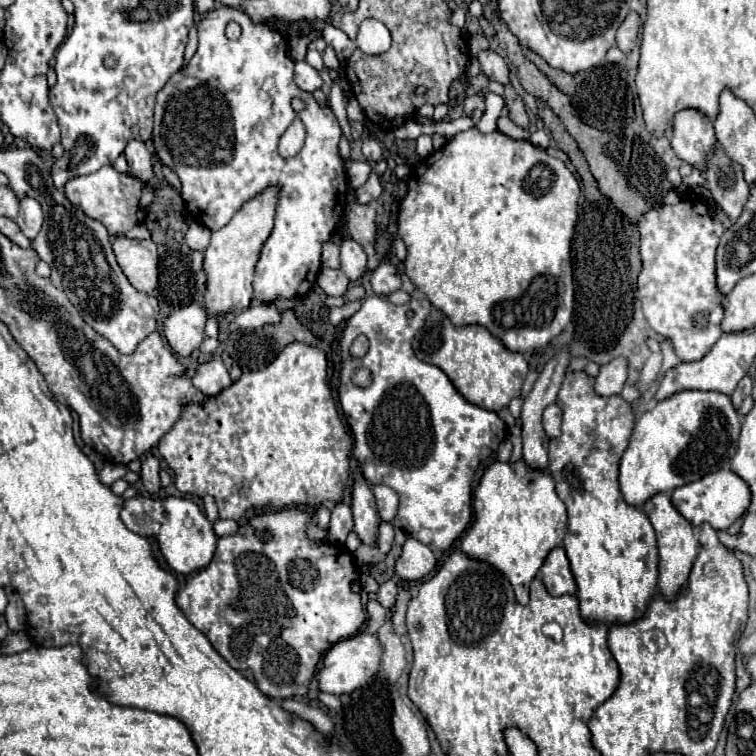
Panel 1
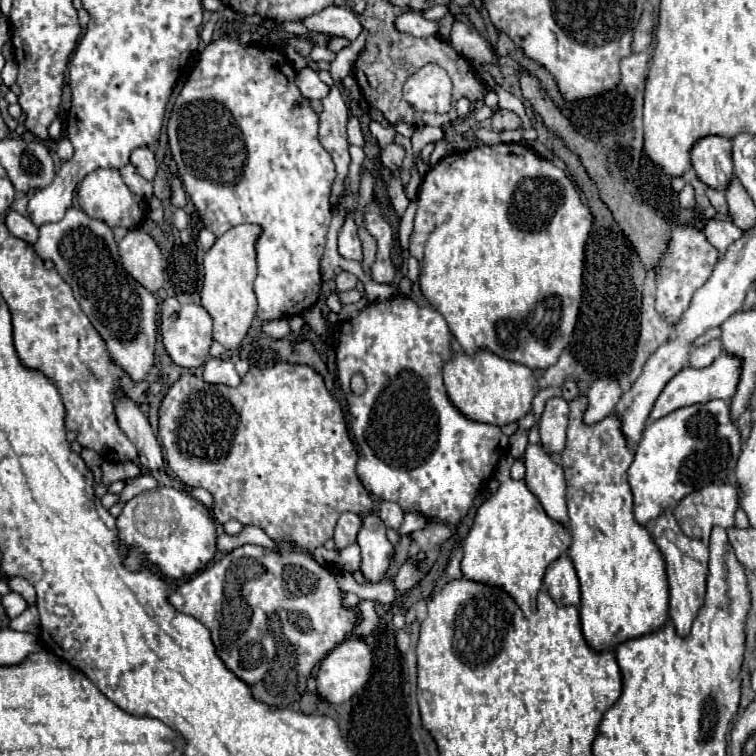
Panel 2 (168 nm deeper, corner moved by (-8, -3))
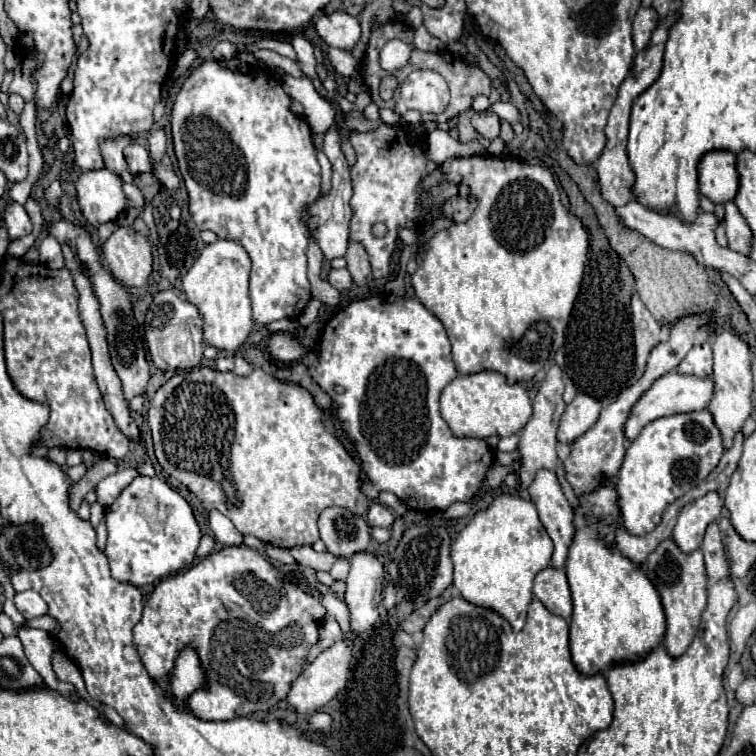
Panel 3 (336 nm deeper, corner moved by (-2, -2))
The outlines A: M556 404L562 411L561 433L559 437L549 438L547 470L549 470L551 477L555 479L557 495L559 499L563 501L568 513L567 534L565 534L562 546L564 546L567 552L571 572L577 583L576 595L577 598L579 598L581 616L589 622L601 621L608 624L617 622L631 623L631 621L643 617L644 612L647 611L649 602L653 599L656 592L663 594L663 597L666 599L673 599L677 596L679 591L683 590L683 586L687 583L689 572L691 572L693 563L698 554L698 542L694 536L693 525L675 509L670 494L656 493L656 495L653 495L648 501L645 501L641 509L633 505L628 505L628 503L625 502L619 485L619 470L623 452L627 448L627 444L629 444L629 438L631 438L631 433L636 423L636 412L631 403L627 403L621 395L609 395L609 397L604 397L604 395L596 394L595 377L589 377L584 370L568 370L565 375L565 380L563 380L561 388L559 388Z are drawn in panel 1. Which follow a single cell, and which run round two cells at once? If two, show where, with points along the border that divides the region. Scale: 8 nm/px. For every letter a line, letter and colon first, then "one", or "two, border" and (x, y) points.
A: two, border (640, 509), (646, 514), (654, 530), (658, 556), (658, 591)

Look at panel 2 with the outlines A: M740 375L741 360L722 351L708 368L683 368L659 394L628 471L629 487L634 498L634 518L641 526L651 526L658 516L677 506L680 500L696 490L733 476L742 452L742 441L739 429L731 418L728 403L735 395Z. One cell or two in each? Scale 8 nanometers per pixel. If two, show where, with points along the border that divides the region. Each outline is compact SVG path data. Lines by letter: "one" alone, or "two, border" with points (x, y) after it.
A: two, border (728, 402), (717, 398), (678, 407), (646, 425)

